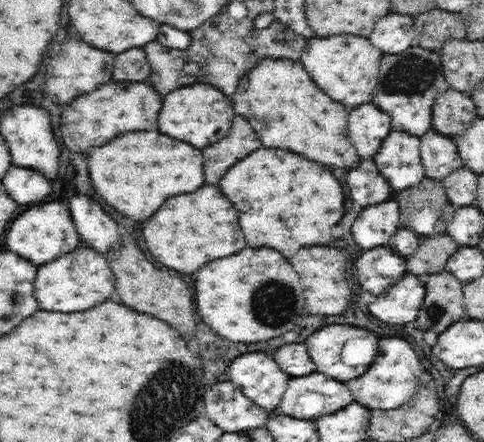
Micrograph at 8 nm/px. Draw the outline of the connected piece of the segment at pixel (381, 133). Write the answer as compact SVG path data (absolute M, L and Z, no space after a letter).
M363 104L349 114L349 138L361 158L373 156L391 130L391 118L374 104Z

